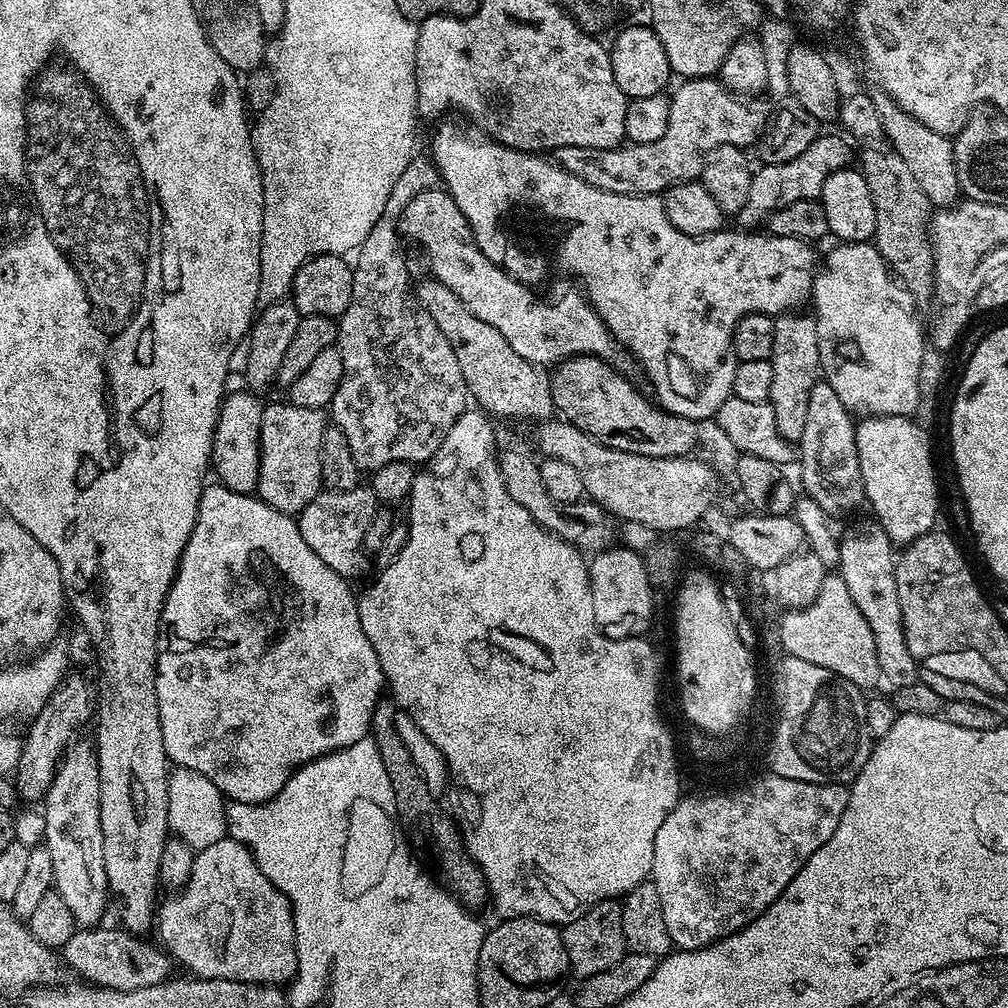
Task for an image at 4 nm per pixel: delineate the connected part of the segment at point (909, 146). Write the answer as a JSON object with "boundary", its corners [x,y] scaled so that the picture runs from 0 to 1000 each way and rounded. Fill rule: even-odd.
{"boundary":[[[869,89],[864,92],[867,101],[867,109],[871,109],[871,121],[875,121],[877,139],[883,144],[885,150],[899,161],[900,167],[907,173],[911,185],[915,185],[915,192],[919,192],[922,203],[943,204],[953,197],[954,191],[950,173],[946,165],[946,153],[944,152],[944,139],[939,135],[931,133],[931,129],[923,129],[911,117],[899,113],[881,96],[876,89]]]}

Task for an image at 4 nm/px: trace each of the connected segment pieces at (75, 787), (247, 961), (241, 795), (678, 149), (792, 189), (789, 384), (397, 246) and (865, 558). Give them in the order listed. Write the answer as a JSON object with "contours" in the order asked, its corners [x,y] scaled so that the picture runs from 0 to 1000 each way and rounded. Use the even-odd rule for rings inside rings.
{"contours":[[[[72,733],[63,745],[60,761],[50,784],[42,795],[44,801],[44,833],[43,840],[50,843],[50,851],[54,851],[54,881],[60,890],[69,899],[69,907],[73,907],[76,918],[95,919],[103,909],[103,900],[109,894],[109,882],[105,871],[105,851],[103,850],[103,832],[101,831],[101,815],[99,814],[99,777],[97,776],[97,752],[90,733]]],[[[223,831],[210,839],[205,839],[204,842],[195,844],[190,855],[190,866],[187,876],[183,878],[181,883],[168,889],[171,890],[164,897],[162,894],[158,898],[157,912],[154,914],[153,921],[156,926],[159,924],[157,933],[165,941],[167,947],[176,957],[184,956],[190,963],[188,965],[191,969],[199,972],[235,972],[245,976],[269,976],[271,978],[282,978],[294,971],[294,924],[292,923],[290,900],[286,892],[270,878],[268,871],[264,871],[264,867],[260,867],[260,863],[254,852],[251,851],[249,843],[240,835]]],[[[210,478],[198,491],[196,514],[192,526],[179,551],[179,561],[167,588],[159,610],[159,633],[155,636],[155,695],[157,712],[161,716],[161,736],[172,759],[188,762],[203,769],[227,795],[236,798],[262,798],[271,794],[284,780],[286,773],[301,758],[313,754],[328,746],[351,740],[361,730],[366,729],[369,709],[373,698],[379,693],[383,683],[381,666],[375,657],[363,625],[359,625],[357,601],[354,588],[342,572],[336,571],[300,534],[297,519],[287,509],[272,506],[263,496],[253,491],[234,489],[217,478]]],[[[699,77],[696,79],[679,79],[671,87],[671,92],[666,92],[663,104],[665,105],[665,117],[661,121],[661,133],[657,133],[657,137],[653,137],[649,141],[641,141],[640,143],[624,142],[622,145],[616,145],[609,148],[602,147],[586,147],[585,145],[558,145],[551,148],[550,158],[553,163],[557,163],[562,169],[565,169],[565,173],[569,173],[569,177],[577,177],[577,181],[585,181],[585,185],[593,185],[593,188],[601,188],[605,192],[621,192],[622,194],[650,194],[658,192],[665,185],[670,183],[680,183],[683,179],[690,179],[698,170],[698,162],[701,161],[702,155],[710,147],[715,147],[721,143],[726,143],[729,147],[741,148],[742,143],[749,144],[757,135],[759,127],[762,126],[764,118],[764,107],[762,111],[762,103],[758,97],[743,97],[741,95],[732,95],[724,88],[719,87],[710,77]]],[[[814,133],[808,141],[804,141],[804,145],[800,145],[800,149],[796,149],[796,153],[792,153],[792,157],[751,166],[747,170],[744,181],[744,196],[740,196],[740,204],[736,204],[732,212],[733,225],[738,228],[749,227],[757,223],[767,210],[776,208],[793,198],[811,197],[815,188],[815,181],[819,181],[821,174],[840,167],[846,162],[846,144],[840,138],[837,139]]],[[[783,308],[768,316],[768,347],[765,356],[768,375],[764,382],[762,400],[768,407],[772,431],[776,431],[776,435],[783,438],[794,438],[796,427],[800,427],[804,387],[814,372],[810,314],[806,312],[797,313],[796,311],[794,308]]],[[[410,154],[409,159],[403,161],[403,169],[399,169],[399,174],[395,176],[395,181],[391,181],[387,193],[383,195],[383,204],[375,215],[375,220],[371,220],[371,225],[367,227],[367,232],[363,232],[363,236],[357,241],[356,246],[352,247],[351,255],[353,254],[353,258],[351,257],[349,262],[349,295],[347,296],[347,304],[343,304],[343,308],[335,314],[335,324],[333,326],[333,340],[331,344],[339,351],[339,379],[335,383],[335,387],[331,391],[327,402],[327,417],[335,427],[339,427],[339,431],[343,431],[343,438],[347,438],[347,450],[351,450],[351,458],[365,470],[373,468],[387,458],[403,458],[410,462],[417,462],[428,456],[431,449],[435,446],[435,442],[438,442],[438,438],[442,435],[444,428],[450,423],[450,419],[454,419],[456,412],[461,409],[463,401],[460,400],[465,400],[466,397],[462,375],[458,375],[458,366],[454,364],[454,355],[450,355],[450,347],[446,343],[446,339],[442,339],[442,331],[438,331],[438,327],[435,327],[435,323],[431,320],[431,315],[427,315],[427,312],[423,312],[423,308],[415,300],[411,289],[411,278],[406,273],[403,256],[401,255],[402,243],[400,241],[397,242],[397,238],[399,239],[397,213],[403,208],[403,204],[407,204],[407,200],[411,196],[415,196],[415,192],[419,192],[419,188],[427,188],[434,186],[435,183],[435,172],[432,163],[429,162],[424,154],[417,154]]],[[[860,514],[861,516],[857,516],[855,518],[851,518],[845,521],[837,530],[834,531],[833,542],[832,542],[832,561],[831,561],[831,569],[836,573],[836,577],[839,578],[839,583],[843,588],[843,593],[846,594],[847,599],[851,602],[851,605],[854,606],[855,611],[859,613],[859,617],[863,620],[863,625],[866,626],[867,630],[867,641],[870,642],[870,652],[871,652],[871,661],[873,667],[873,674],[879,680],[881,679],[882,684],[888,685],[894,683],[895,681],[903,681],[905,679],[910,678],[912,674],[912,663],[909,660],[909,655],[906,653],[906,650],[903,649],[902,641],[899,640],[898,633],[898,623],[895,621],[895,605],[892,600],[891,594],[891,583],[890,583],[890,573],[889,573],[889,552],[885,550],[887,547],[887,541],[883,536],[882,532],[879,530],[877,526],[875,526],[872,519],[868,517],[868,515]]]]}

